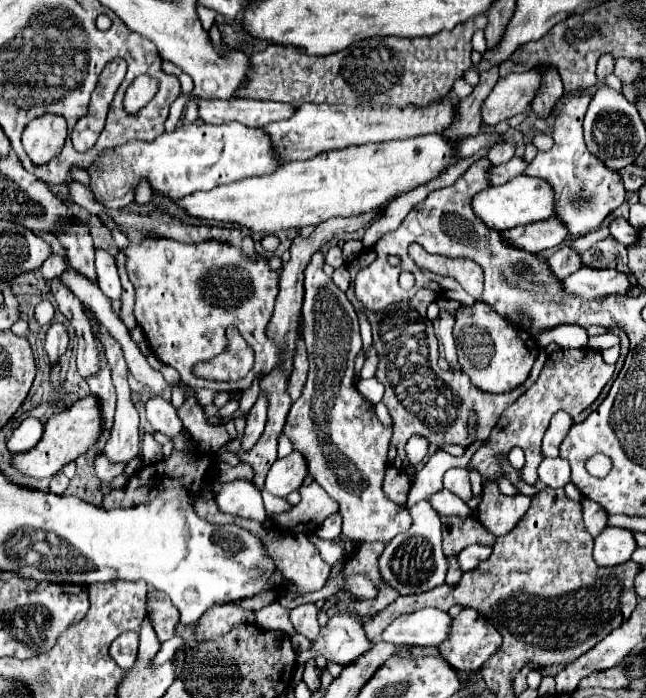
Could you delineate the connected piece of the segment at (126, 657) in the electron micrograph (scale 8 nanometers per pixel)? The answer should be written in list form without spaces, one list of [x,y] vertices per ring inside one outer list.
[[[127,631],[125,635],[119,635],[111,647],[109,647],[109,655],[113,657],[113,661],[123,667],[123,669],[131,669],[135,659],[137,659],[137,649],[139,649],[139,635],[133,631]]]

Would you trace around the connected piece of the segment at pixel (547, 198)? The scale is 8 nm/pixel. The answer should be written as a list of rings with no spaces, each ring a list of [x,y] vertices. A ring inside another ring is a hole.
[[[521,175],[517,179],[511,179],[505,185],[489,187],[489,189],[481,191],[479,195],[475,195],[473,209],[477,211],[477,215],[489,227],[499,229],[499,231],[507,231],[511,227],[519,227],[519,225],[527,225],[527,223],[535,223],[535,221],[543,221],[543,219],[553,217],[553,211],[555,211],[555,191],[553,191],[553,187],[545,179]]]

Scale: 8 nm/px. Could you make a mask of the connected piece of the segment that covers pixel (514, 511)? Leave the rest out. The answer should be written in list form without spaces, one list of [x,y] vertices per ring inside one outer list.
[[[485,481],[485,495],[477,507],[477,519],[493,533],[507,535],[530,507],[531,497],[518,494],[509,497],[503,495],[495,483]]]

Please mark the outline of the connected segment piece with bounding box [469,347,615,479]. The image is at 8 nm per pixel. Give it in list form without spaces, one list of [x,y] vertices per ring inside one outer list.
[[[591,347],[569,349],[569,351],[557,349],[555,353],[551,353],[547,357],[547,363],[545,363],[539,379],[513,403],[513,407],[509,407],[505,411],[505,415],[501,415],[501,419],[497,421],[497,425],[493,427],[493,431],[489,435],[489,443],[483,445],[479,451],[475,451],[469,465],[475,467],[483,475],[483,479],[495,479],[495,477],[503,475],[495,455],[509,453],[509,449],[517,445],[525,451],[525,459],[527,459],[525,471],[537,473],[537,467],[541,463],[541,451],[539,451],[541,439],[549,427],[549,419],[557,411],[567,411],[571,417],[575,417],[583,409],[587,409],[599,397],[599,393],[611,379],[613,369],[615,367],[607,365],[603,361],[601,353]]]

